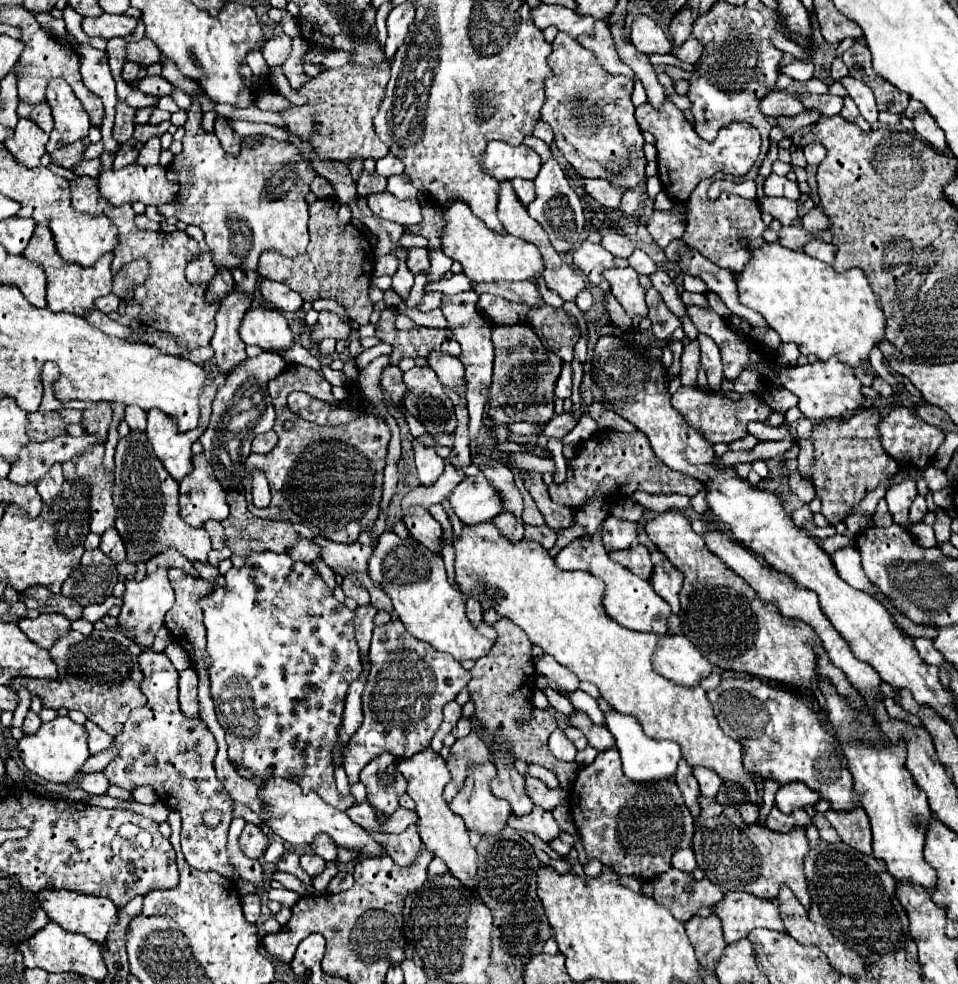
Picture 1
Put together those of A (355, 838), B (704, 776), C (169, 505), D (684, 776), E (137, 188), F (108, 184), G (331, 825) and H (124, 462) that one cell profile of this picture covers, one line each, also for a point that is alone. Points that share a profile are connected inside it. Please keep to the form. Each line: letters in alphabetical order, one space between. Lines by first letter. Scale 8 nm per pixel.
A G
B
C H
D
E F

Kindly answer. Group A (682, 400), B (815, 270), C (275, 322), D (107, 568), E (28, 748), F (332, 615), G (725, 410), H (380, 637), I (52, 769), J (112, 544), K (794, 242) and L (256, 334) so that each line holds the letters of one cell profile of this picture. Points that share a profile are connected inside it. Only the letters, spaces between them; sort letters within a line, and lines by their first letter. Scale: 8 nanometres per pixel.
A G
B
C L
D
E I
F
H
J
K

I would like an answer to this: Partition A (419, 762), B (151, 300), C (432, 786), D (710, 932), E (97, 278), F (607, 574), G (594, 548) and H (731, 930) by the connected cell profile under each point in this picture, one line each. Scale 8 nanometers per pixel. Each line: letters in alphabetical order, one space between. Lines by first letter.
A C
B
D
E
F G
H

